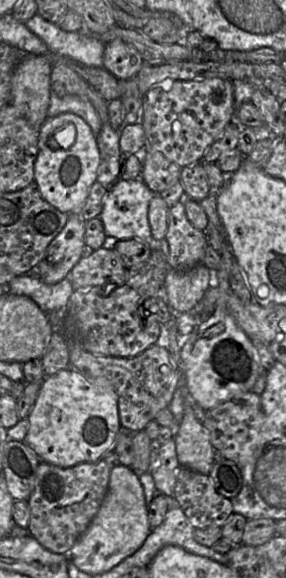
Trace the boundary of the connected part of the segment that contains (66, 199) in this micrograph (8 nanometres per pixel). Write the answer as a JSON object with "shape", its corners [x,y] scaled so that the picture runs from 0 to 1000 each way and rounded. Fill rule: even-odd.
{"shape":[[[217,196],[161,204],[133,228],[133,263],[119,279],[119,317],[143,341],[175,355],[220,369],[269,367],[297,351],[318,322],[339,311],[350,266],[336,237],[315,218],[276,201]],[[220,215],[252,215],[266,221],[266,242],[241,258],[185,258],[168,240]]]}

